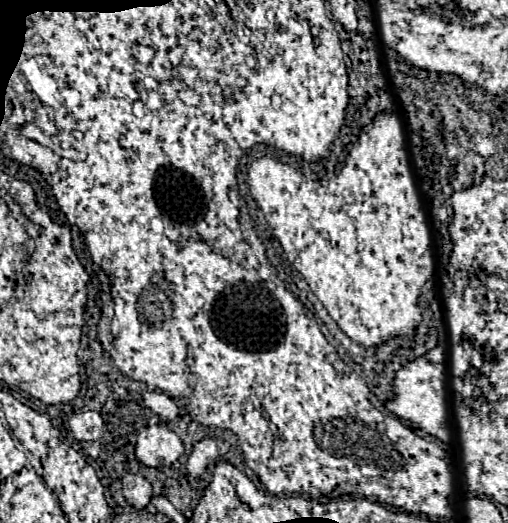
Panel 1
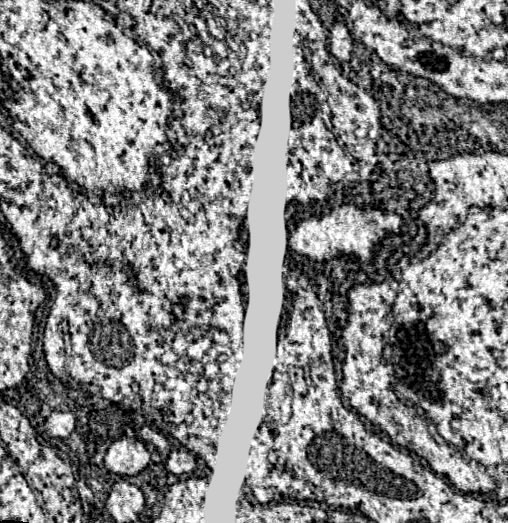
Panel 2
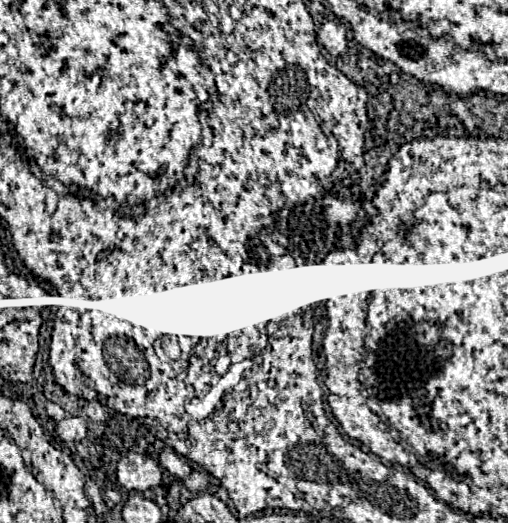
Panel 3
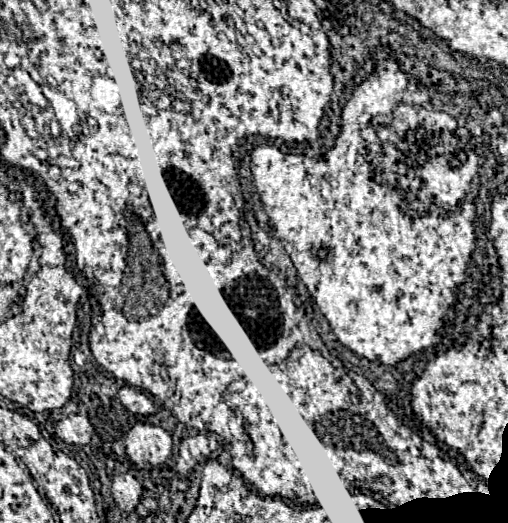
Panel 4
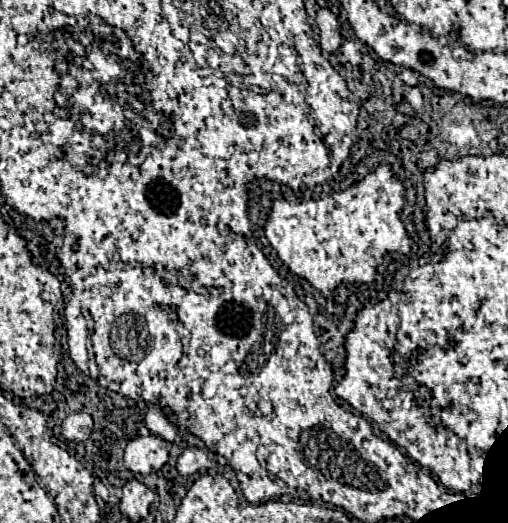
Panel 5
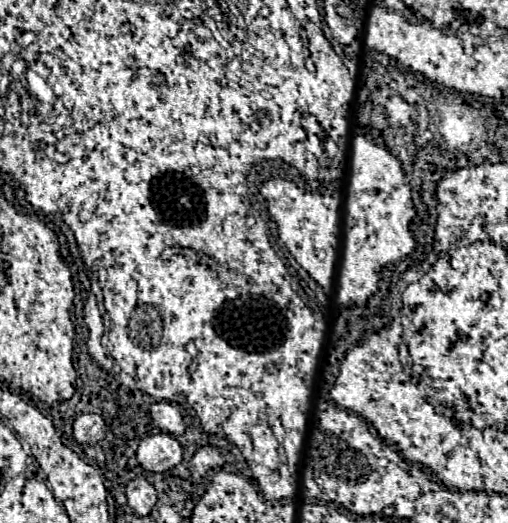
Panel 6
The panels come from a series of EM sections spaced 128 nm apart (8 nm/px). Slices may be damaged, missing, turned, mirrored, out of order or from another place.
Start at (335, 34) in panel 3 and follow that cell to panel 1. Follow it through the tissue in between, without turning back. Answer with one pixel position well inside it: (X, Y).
(343, 5)

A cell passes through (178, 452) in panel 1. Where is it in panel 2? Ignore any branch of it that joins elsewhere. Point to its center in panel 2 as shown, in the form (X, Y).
(127, 457)

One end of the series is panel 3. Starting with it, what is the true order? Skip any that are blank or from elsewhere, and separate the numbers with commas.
3, 2, 5, 6, 1, 4

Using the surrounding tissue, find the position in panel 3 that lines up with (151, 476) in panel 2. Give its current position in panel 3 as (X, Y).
(166, 490)

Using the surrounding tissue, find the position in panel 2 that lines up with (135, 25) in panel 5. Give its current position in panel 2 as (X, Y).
(117, 24)

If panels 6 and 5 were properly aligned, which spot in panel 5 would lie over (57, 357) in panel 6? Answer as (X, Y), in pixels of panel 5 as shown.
(49, 356)

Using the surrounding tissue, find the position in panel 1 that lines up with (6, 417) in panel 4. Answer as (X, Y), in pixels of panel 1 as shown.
(19, 412)

